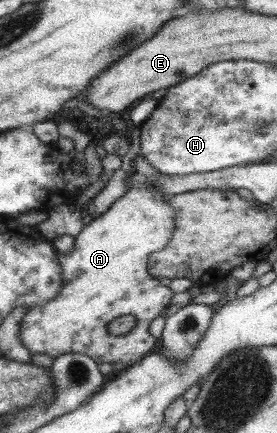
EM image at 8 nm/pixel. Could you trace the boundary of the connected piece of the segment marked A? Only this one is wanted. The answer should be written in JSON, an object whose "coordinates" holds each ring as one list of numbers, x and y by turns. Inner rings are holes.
{"coordinates":[[133,178,126,182,125,194,117,198,105,212,91,220,87,225,83,225,79,234,74,236,73,247,67,253,57,254,57,262,61,266,61,290,55,298,47,300,41,306,29,308,27,314,23,316,19,324,19,341,31,354,47,354,55,359,61,354,77,353,83,354,94,360,96,364,100,362,121,361,121,364,135,364,147,353,152,353,158,344,158,340,153,338,147,327,151,320,157,318,161,310,169,305,172,297,171,290,167,286,161,286,158,279,153,279,147,275,147,257,152,252,163,249,173,233,173,208,165,194,157,192,151,188,150,178,143,180],[131,314,137,322,131,332,123,334,117,339,109,337,106,326,119,316]]}

